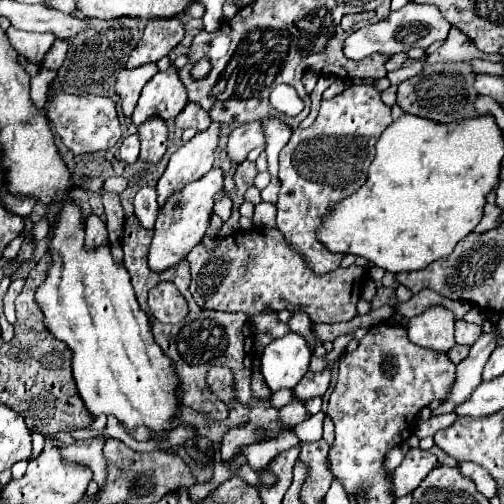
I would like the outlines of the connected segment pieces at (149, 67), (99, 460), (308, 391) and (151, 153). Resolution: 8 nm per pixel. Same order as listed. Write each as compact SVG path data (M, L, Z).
M142 64L142 68L130 68L122 70L116 80L116 92L122 96L122 110L126 116L132 116L132 110L136 108L136 102L140 98L140 92L144 84L158 72L156 64Z
M88 438L74 444L62 444L62 456L66 462L90 466L94 480L102 486L106 482L106 458L100 454L100 444L104 444L104 438Z
M329 366L328 370L320 372L320 374L312 374L312 372L308 371L308 374L294 386L294 394L300 400L322 396L326 392L328 384L330 384L332 367Z
M158 116L142 122L138 126L140 142L142 142L142 152L140 158L148 162L158 162L164 152L166 152L166 142L168 142L168 128L164 120L158 120Z

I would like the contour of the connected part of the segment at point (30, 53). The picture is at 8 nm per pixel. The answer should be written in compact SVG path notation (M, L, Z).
M10 26L6 30L6 36L10 40L10 44L24 54L30 62L40 64L44 54L48 52L48 48L54 42L54 34L52 32L44 32L44 34L34 34L34 32L22 31Z

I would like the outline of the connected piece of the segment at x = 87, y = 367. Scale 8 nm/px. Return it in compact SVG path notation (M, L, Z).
M66 204L60 212L58 226L54 230L54 240L50 244L50 254L54 264L48 270L48 276L38 288L36 302L44 312L46 328L72 350L72 372L78 386L78 394L82 396L86 408L94 414L114 414L128 428L146 424L152 430L152 438L162 438L164 430L170 430L170 420L176 412L180 400L174 390L178 386L178 378L174 376L174 366L162 354L160 346L154 342L148 316L140 310L130 276L124 266L114 264L110 248L100 246L96 250L84 250L84 220L80 218L80 210L74 204Z

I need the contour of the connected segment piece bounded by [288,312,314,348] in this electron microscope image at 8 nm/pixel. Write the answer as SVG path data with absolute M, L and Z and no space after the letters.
M294 312L294 314L292 314L292 318L288 320L288 326L290 326L290 330L294 330L294 332L298 332L298 334L306 336L306 340L308 340L310 348L314 348L314 338L310 336L310 326L312 326L310 316L306 316L304 312Z

